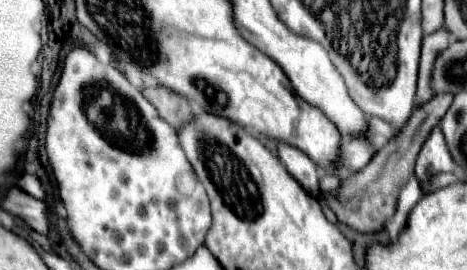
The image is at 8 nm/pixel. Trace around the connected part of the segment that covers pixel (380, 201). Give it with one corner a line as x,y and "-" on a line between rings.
437,94
425,106
415,108
409,122
407,122
407,126
403,128
403,132
397,138
389,140
387,146
383,146
363,170
351,174
349,178
345,178
341,182
337,198
321,194
327,200
327,204
333,208
333,212
337,214
341,224
347,224
349,228
353,228
353,230
357,230
361,234
385,230
387,222
395,214
399,190
405,186
405,182
413,174
415,158
417,158
421,146
425,144
431,130
435,126
439,126
441,118
443,118
443,114
445,114
445,110
449,106
451,106
451,94

